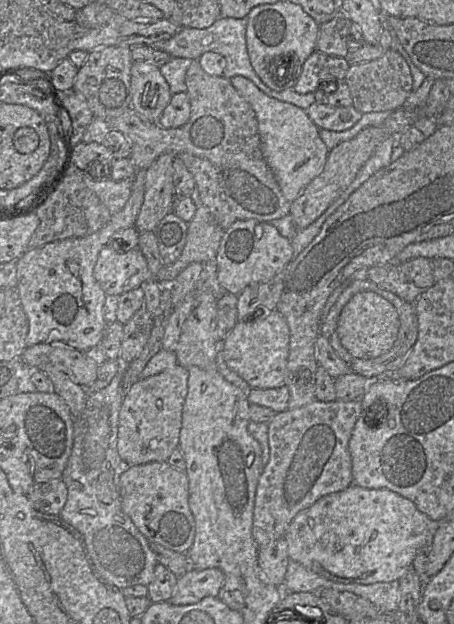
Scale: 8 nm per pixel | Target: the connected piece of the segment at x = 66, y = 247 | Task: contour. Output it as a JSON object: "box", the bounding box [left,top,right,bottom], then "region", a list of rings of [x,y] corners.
{"box":[16,169,147,351],"region":[[[139,169],[133,176],[131,195],[125,206],[99,231],[76,238],[66,238],[49,242],[41,247],[28,249],[16,260],[17,287],[22,307],[28,319],[26,345],[37,343],[63,344],[80,351],[87,351],[101,343],[107,323],[104,319],[106,294],[94,277],[94,267],[99,252],[109,244],[111,237],[120,230],[134,227],[144,201],[145,178],[147,169]]]}

